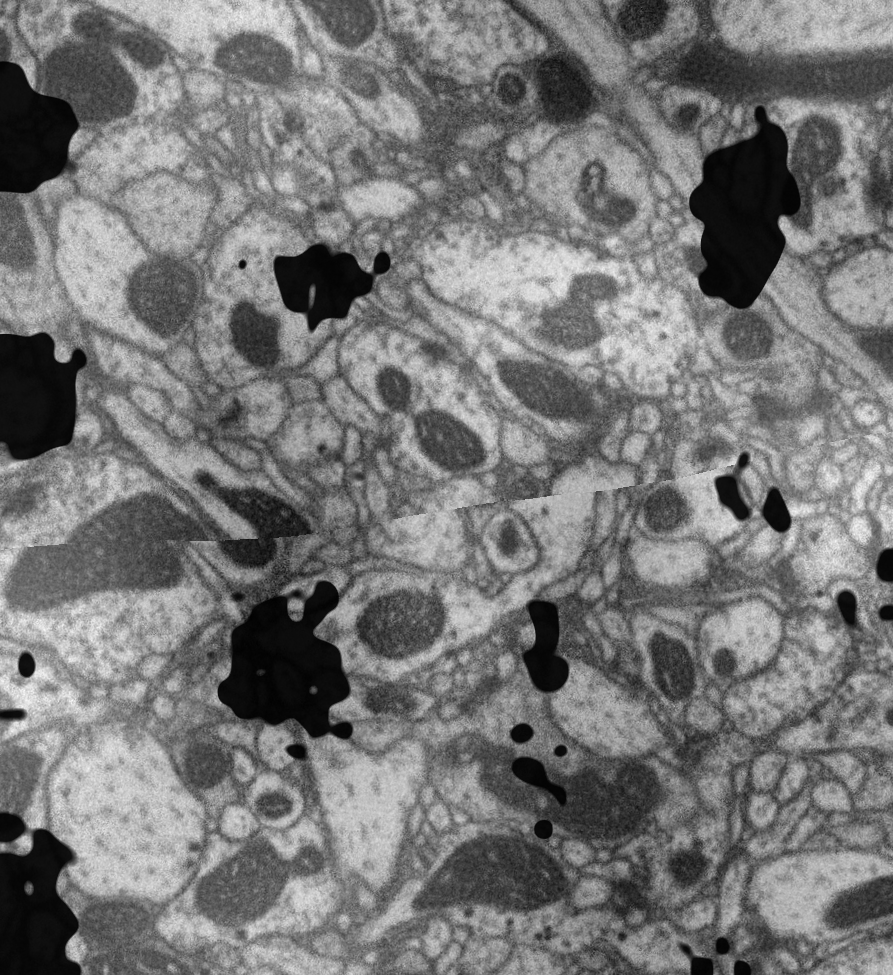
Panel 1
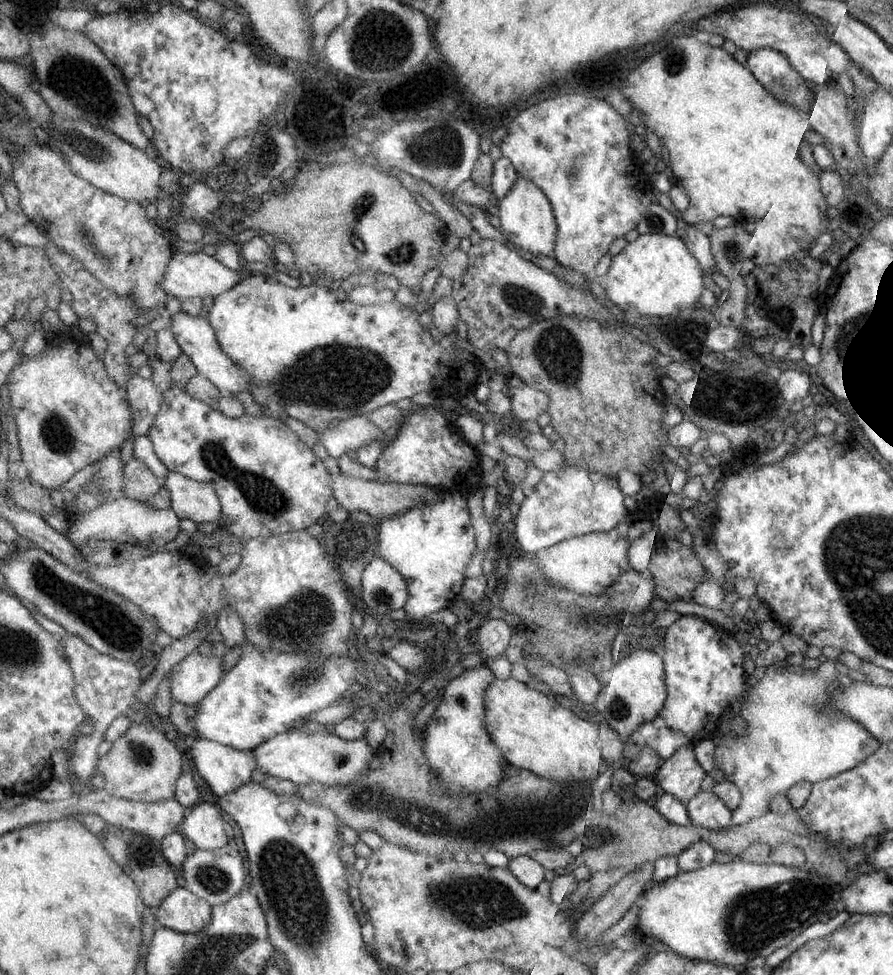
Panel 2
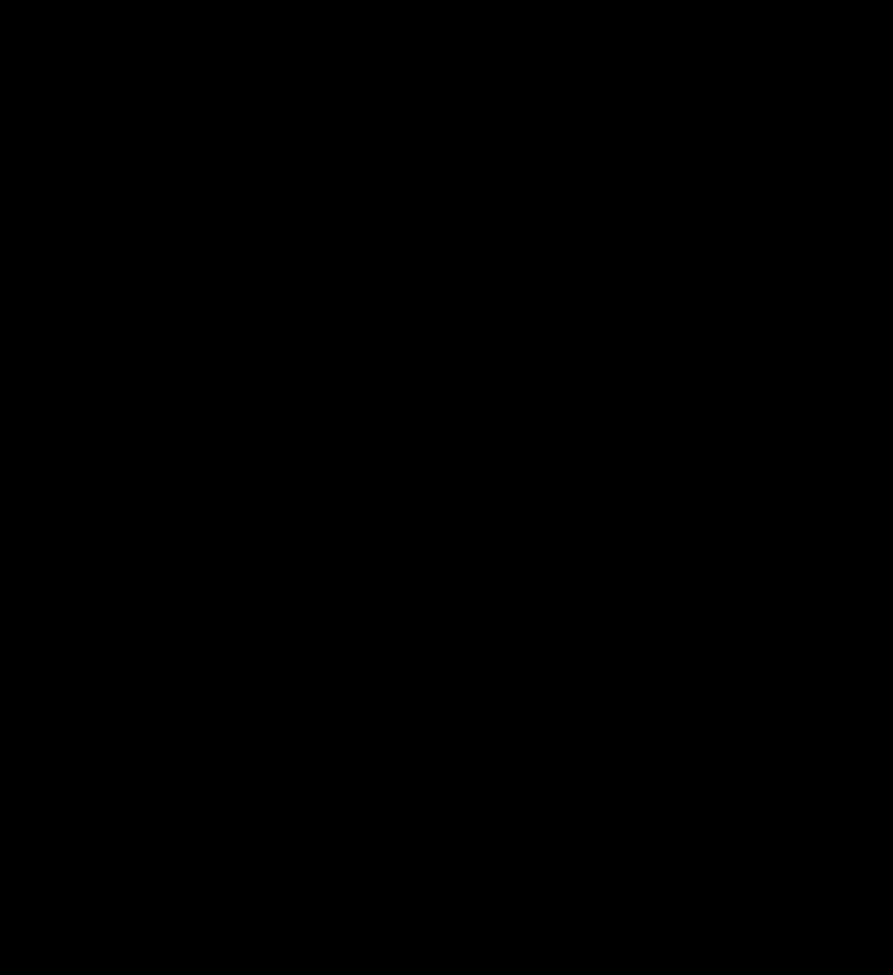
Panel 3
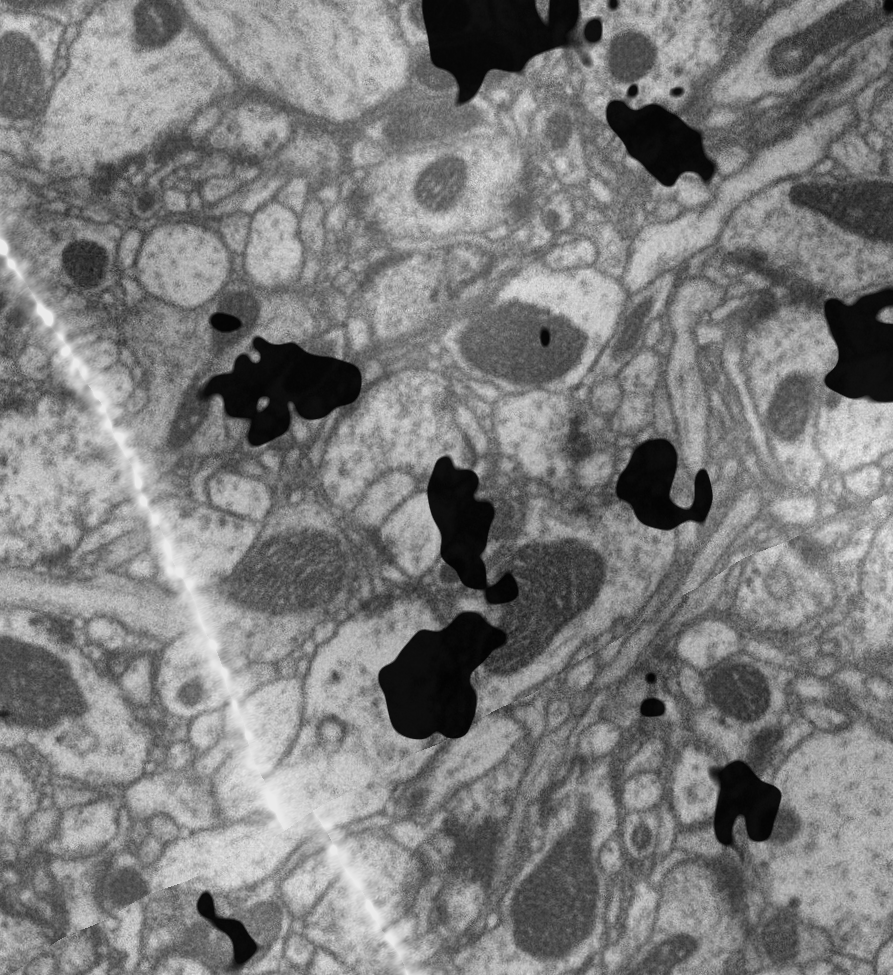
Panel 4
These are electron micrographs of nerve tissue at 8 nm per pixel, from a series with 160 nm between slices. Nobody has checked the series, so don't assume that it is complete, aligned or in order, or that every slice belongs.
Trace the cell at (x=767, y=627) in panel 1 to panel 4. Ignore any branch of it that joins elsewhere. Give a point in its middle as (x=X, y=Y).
(x=194, y=671)

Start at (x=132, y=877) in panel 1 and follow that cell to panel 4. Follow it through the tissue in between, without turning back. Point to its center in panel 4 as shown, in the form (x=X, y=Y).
(x=851, y=819)

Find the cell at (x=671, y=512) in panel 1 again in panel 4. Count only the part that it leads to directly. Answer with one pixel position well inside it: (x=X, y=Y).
(x=230, y=492)

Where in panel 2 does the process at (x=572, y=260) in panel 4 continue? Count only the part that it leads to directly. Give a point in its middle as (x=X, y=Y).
(x=188, y=276)

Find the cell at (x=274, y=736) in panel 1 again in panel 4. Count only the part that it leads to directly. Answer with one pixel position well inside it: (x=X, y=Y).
(x=643, y=793)

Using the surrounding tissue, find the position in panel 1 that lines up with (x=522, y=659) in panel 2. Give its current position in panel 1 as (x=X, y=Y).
(x=618, y=647)

